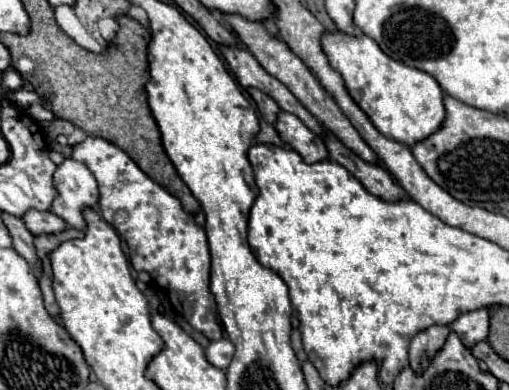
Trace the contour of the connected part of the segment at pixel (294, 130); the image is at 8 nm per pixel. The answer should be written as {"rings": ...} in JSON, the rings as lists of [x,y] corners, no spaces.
{"rings":[[[280,110],[278,120],[276,120],[276,130],[280,134],[280,138],[292,146],[292,150],[296,150],[308,164],[320,162],[328,158],[328,150],[324,146],[324,140],[310,132],[302,120],[298,120],[294,114]]]}

